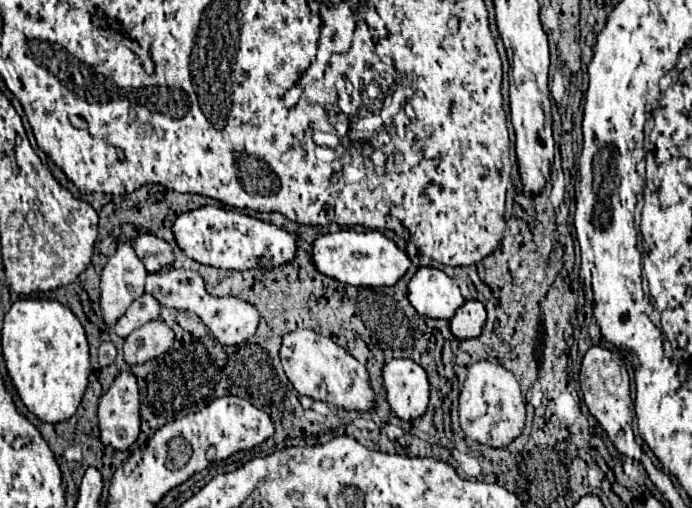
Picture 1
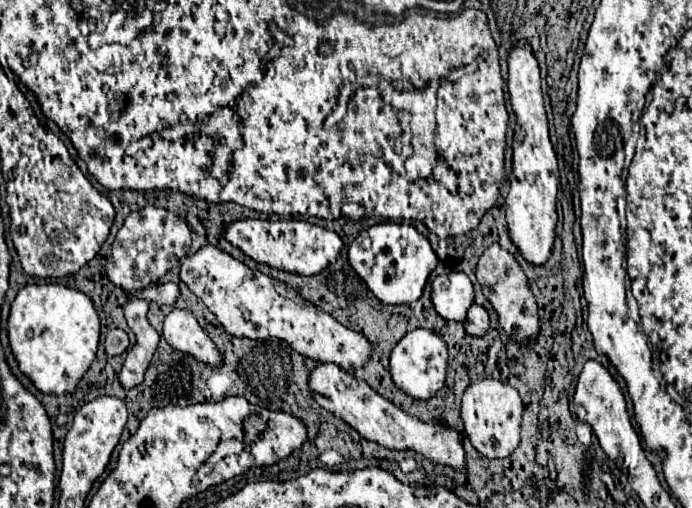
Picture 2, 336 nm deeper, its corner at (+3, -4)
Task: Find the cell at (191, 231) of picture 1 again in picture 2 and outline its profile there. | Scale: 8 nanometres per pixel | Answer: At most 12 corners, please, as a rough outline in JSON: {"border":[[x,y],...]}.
{"border":[[232,221],[226,241],[256,263],[316,275],[342,239],[308,221]]}

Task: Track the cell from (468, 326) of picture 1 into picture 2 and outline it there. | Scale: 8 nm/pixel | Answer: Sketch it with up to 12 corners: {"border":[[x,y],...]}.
{"border":[[472,305],[464,321],[468,335],[482,337],[488,331],[488,311]]}

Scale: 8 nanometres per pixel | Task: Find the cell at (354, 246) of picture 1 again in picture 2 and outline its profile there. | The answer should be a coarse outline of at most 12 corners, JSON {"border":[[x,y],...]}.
{"border":[[412,225],[362,231],[348,265],[382,303],[414,303],[436,253]]}

